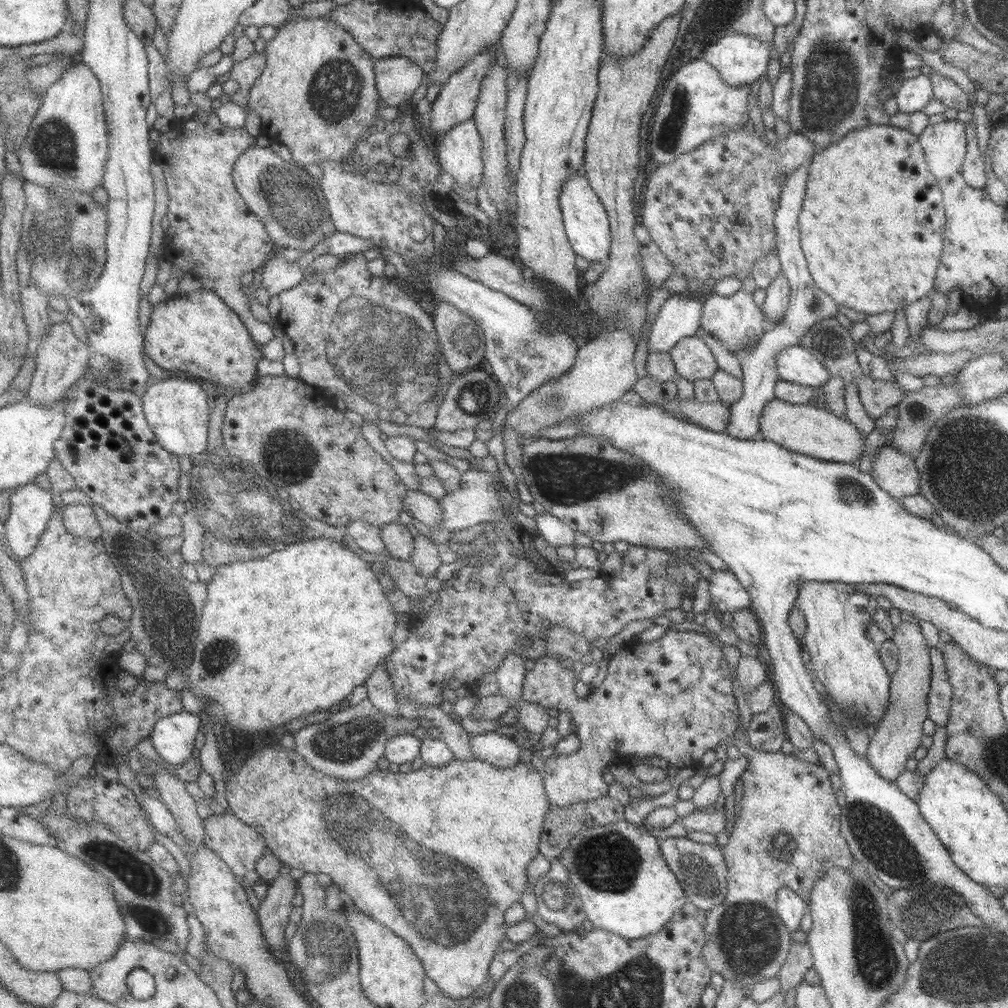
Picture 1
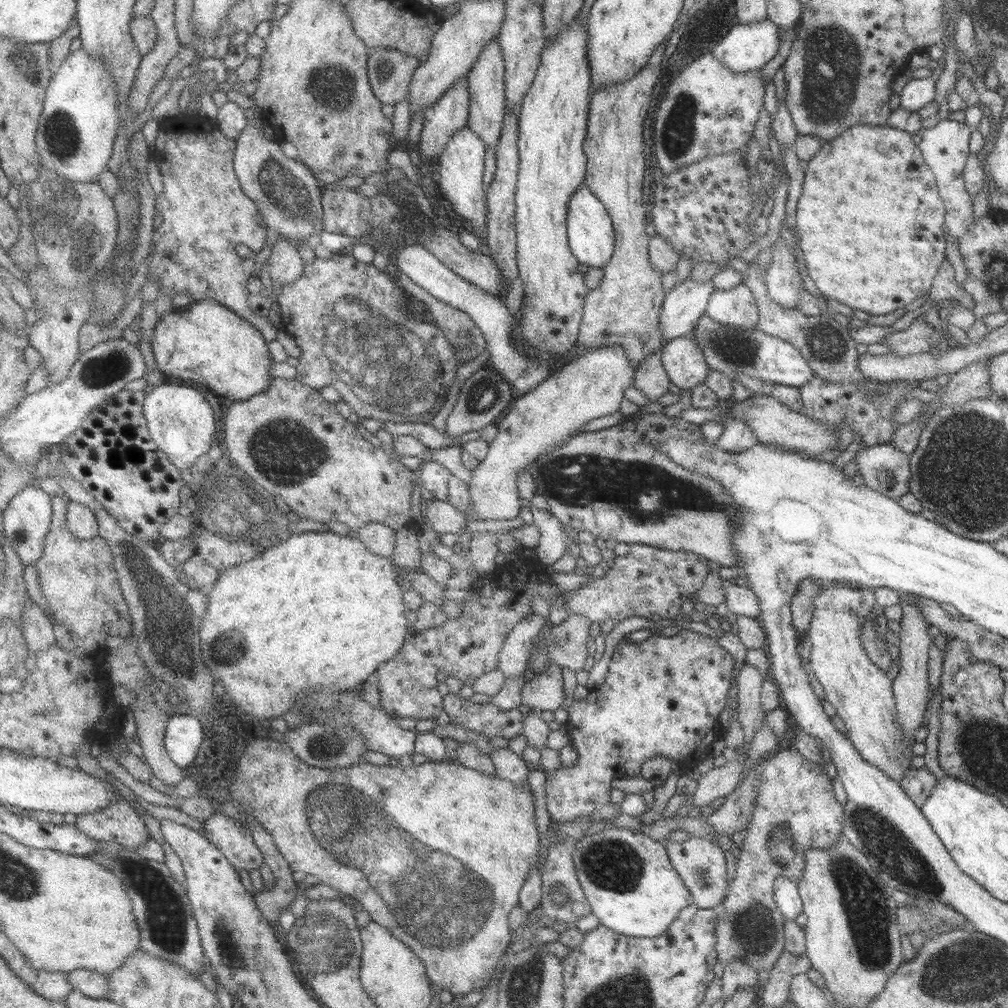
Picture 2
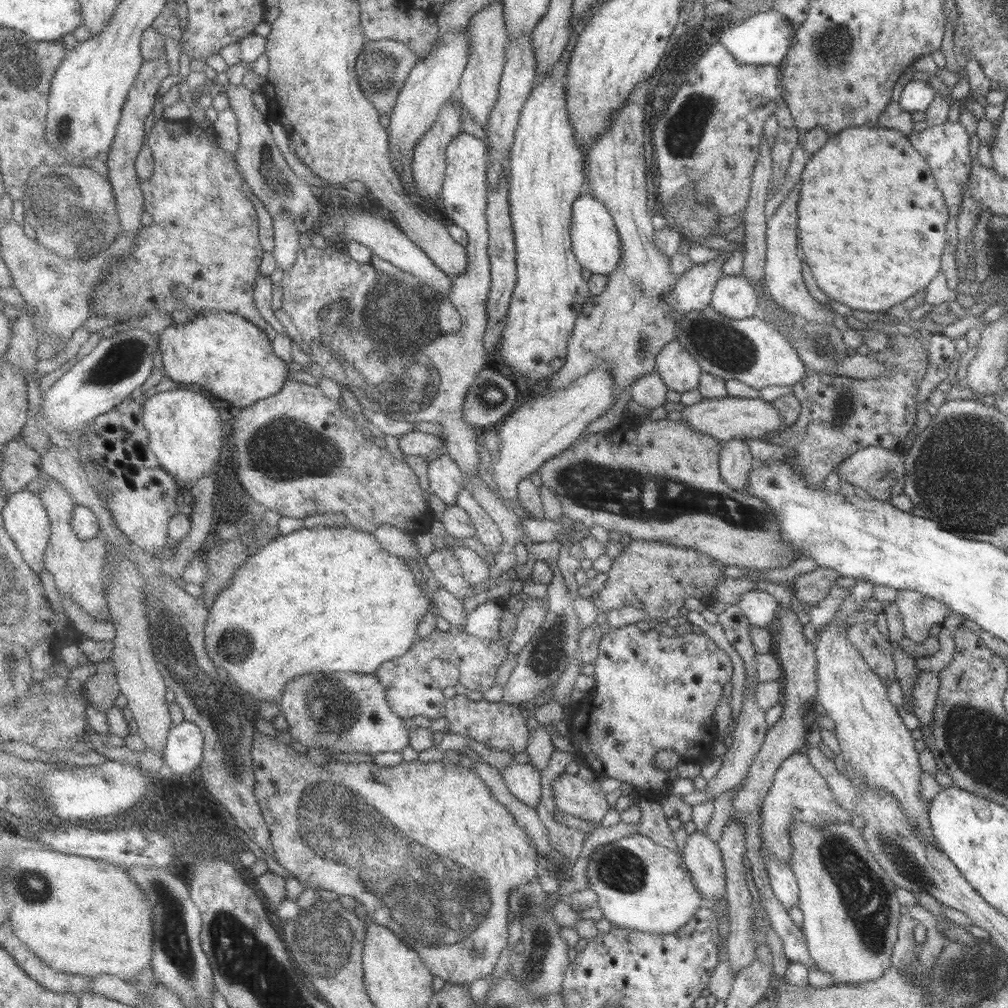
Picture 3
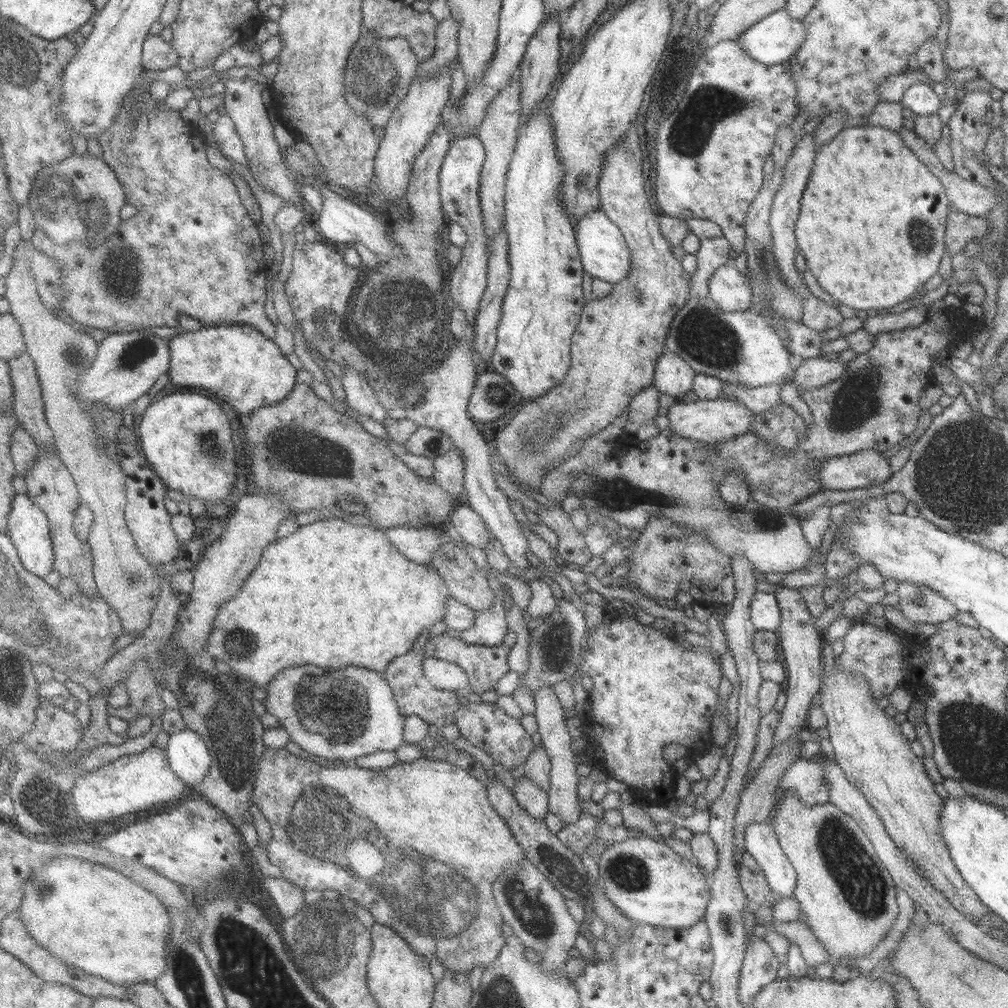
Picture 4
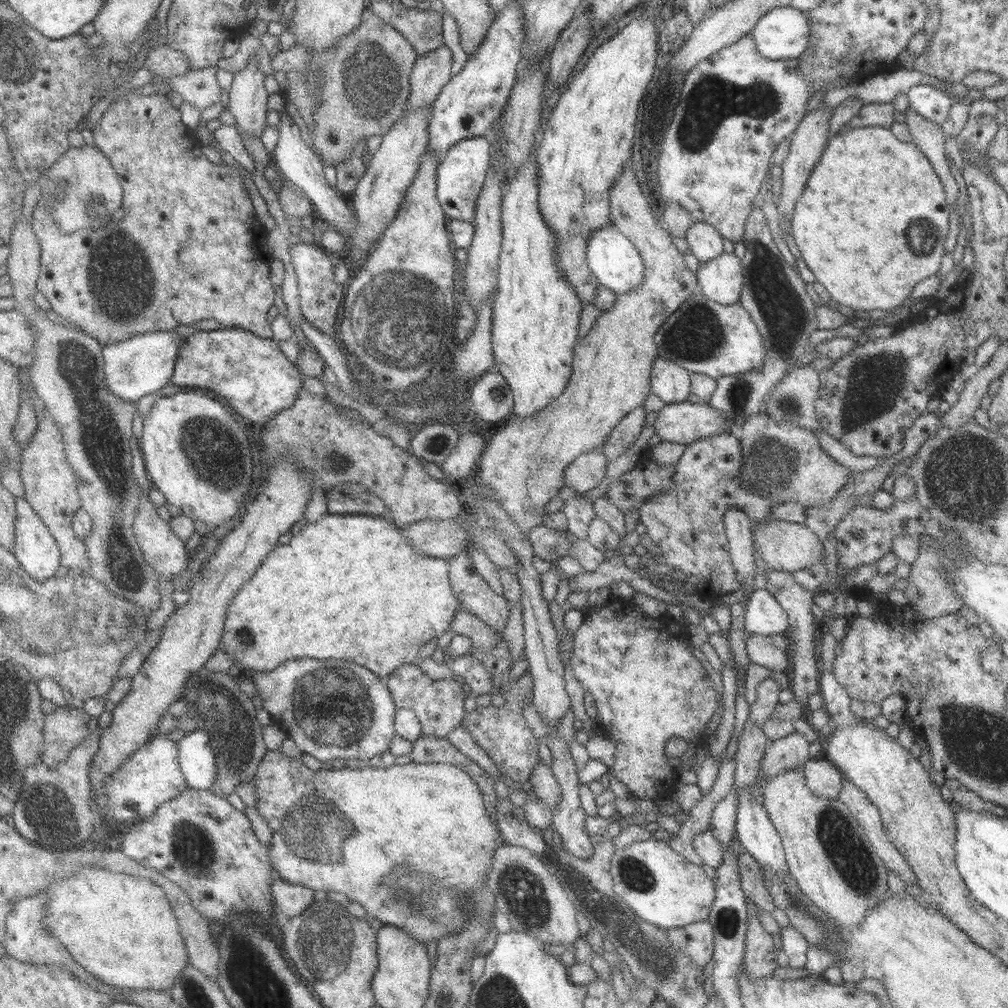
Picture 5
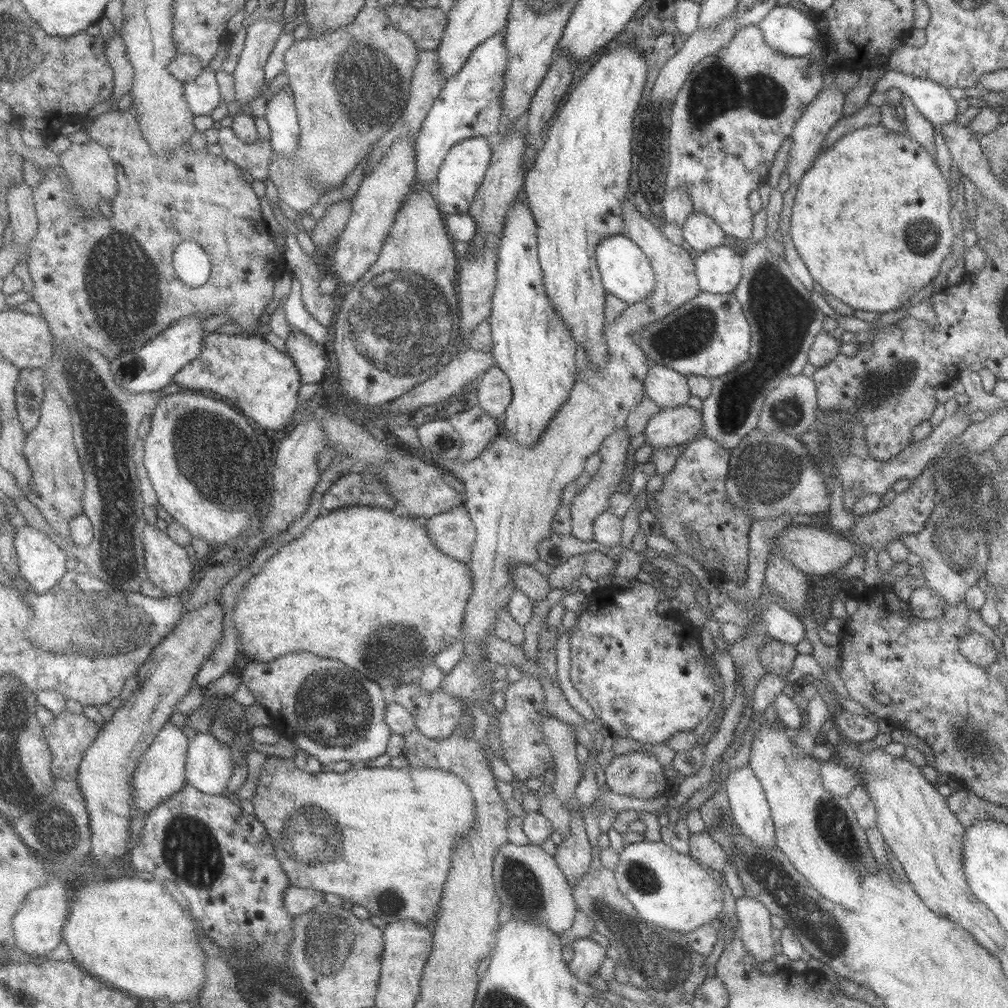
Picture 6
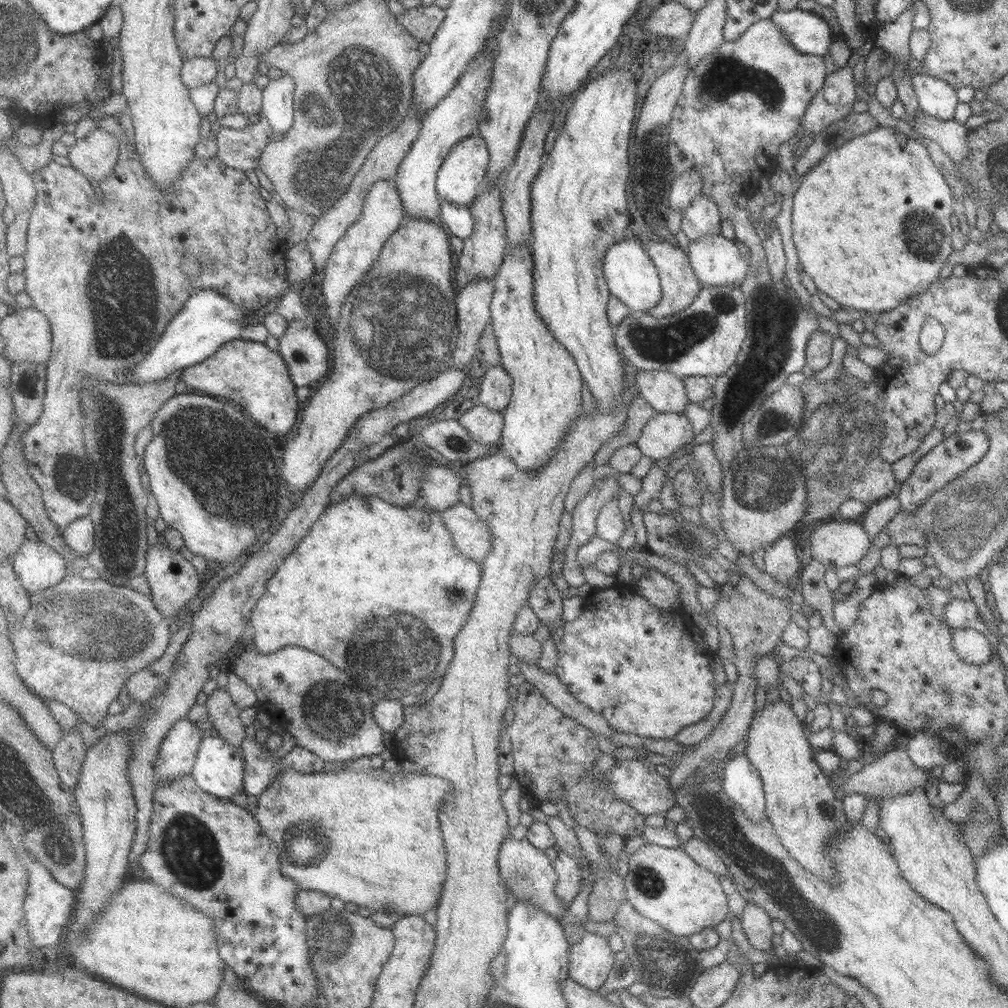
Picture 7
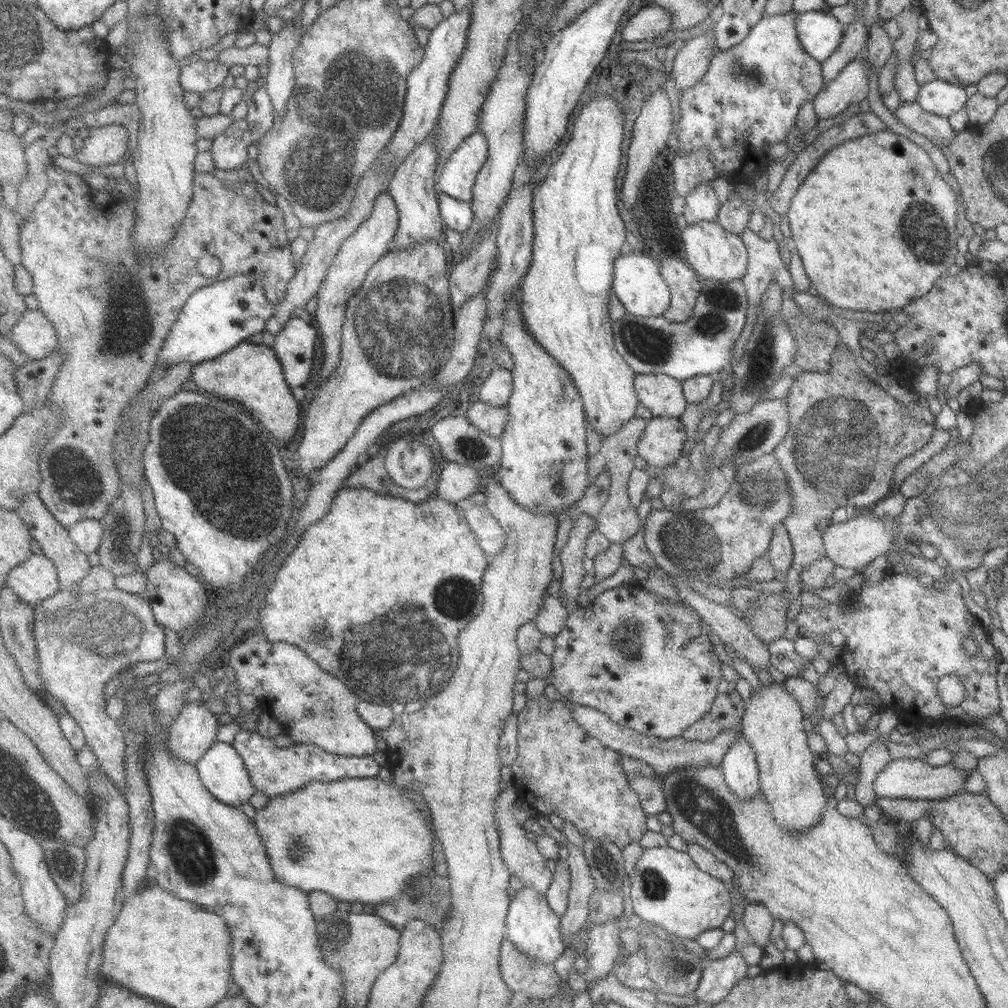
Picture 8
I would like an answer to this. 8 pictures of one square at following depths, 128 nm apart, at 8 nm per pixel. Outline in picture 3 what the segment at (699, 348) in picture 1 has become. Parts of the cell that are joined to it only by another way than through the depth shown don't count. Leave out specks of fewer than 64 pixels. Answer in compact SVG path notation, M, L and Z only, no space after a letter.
M676 340L658 353L655 370L659 372L668 390L679 393L696 389L703 373L694 357Z

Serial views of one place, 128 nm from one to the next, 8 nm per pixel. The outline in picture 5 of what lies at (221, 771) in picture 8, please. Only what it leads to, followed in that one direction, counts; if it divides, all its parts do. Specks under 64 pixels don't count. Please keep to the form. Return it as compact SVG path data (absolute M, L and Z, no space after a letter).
M204 730L187 734L181 744L181 764L192 788L208 790L219 782L219 756Z

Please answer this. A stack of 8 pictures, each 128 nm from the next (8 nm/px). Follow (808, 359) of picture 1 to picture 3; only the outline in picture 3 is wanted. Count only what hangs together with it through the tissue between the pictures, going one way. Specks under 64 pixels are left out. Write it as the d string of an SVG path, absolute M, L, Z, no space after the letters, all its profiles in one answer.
M710 304L684 313L678 318L675 333L675 340L694 357L703 372L725 381L739 380L760 390L767 386L795 385L807 374L807 368L792 342L760 315L731 319L716 312Z

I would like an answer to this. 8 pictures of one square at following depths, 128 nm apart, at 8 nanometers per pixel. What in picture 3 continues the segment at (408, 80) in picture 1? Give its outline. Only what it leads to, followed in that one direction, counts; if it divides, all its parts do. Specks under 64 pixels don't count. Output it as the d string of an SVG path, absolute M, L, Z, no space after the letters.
M393 39L367 42L366 50L357 64L357 71L363 91L382 115L393 115L396 106L400 104L402 89L407 86L412 71L421 62L419 55L404 42Z

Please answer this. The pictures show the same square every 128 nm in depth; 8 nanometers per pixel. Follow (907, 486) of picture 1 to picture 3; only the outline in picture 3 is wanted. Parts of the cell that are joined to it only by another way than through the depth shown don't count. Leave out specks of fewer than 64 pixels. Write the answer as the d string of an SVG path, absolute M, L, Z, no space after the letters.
M870 446L853 454L844 460L842 468L838 471L840 481L864 489L874 499L888 501L892 496L902 494L906 482L905 458L899 450L888 450L881 447Z

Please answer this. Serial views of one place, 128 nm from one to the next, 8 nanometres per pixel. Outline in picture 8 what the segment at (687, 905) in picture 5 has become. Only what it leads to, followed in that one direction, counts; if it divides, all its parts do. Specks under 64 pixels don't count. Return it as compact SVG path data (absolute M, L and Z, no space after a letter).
M669 846L644 849L627 888L635 916L684 940L694 941L702 932L721 928L732 912L724 882L702 872L687 852Z

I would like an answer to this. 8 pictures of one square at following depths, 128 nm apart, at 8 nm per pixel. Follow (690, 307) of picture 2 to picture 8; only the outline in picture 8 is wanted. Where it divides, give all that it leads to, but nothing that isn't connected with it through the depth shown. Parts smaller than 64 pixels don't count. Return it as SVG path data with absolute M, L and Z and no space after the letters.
M712 181L701 182L687 192L683 215L688 225L714 220L718 216L720 205Z

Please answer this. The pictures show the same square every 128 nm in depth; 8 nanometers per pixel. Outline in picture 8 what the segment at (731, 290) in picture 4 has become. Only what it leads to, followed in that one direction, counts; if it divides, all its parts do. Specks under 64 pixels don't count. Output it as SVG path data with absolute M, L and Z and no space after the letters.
M717 219L689 224L681 232L684 242L684 260L699 274L701 279L729 280L741 279L747 271L748 252L740 235L728 232Z

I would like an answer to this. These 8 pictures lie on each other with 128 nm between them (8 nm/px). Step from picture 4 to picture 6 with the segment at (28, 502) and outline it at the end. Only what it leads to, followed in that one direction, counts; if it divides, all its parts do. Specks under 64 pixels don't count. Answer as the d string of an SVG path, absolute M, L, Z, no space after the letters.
M30 526L21 528L17 534L17 549L20 557L21 574L33 584L36 590L38 590L38 593L47 594L51 592L58 586L60 581L71 576L71 573L68 571L71 556L68 556L44 532L35 530Z

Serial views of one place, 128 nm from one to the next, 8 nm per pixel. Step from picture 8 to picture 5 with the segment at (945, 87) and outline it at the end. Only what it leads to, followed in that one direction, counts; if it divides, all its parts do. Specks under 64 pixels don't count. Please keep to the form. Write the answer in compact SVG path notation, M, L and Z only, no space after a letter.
M917 84L907 92L909 106L924 119L940 126L946 121L955 101L951 94L929 84Z

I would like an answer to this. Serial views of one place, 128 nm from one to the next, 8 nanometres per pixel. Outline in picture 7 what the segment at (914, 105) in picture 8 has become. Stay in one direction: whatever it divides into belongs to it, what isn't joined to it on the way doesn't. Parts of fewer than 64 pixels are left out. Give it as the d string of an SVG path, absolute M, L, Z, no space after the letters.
M923 111L918 116L914 116L914 118L908 118L907 123L918 134L940 145L944 154L954 163L967 159L967 154L969 153L967 134L971 129L971 124L962 125L954 119L939 120L925 114Z

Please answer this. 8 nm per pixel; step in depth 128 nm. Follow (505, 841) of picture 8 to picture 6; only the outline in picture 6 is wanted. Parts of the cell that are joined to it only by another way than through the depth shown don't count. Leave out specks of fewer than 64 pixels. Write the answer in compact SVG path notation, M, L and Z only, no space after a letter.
M512 842L504 845L495 862L495 879L505 907L511 908L514 916L539 920L560 934L574 926L580 908L573 886L560 868L557 857L546 852L541 845Z

